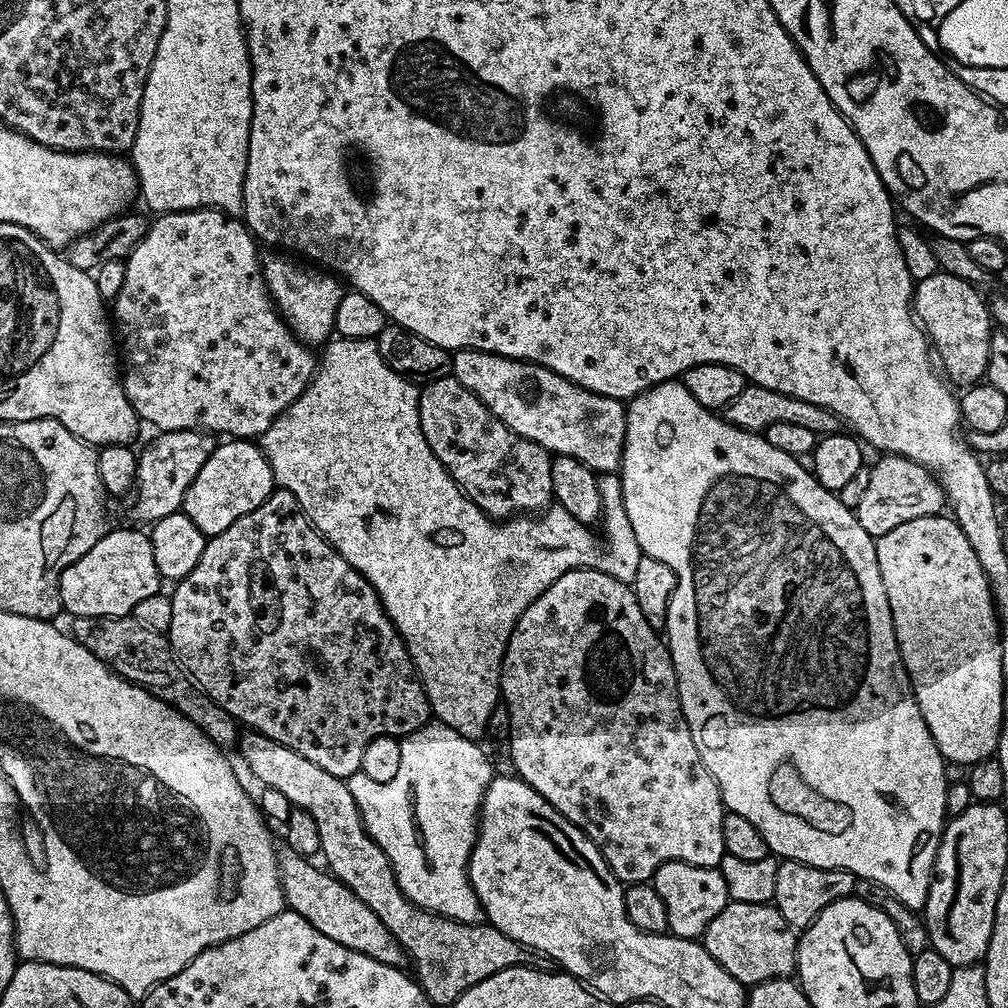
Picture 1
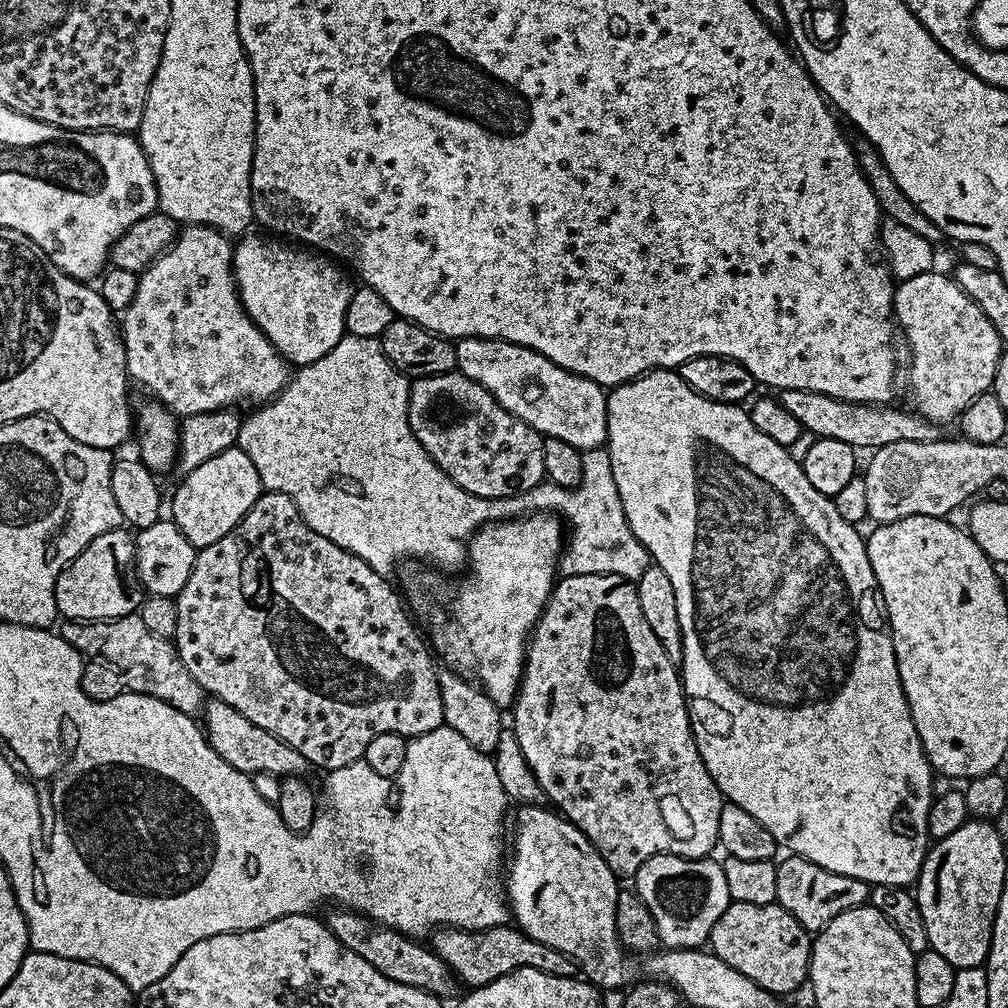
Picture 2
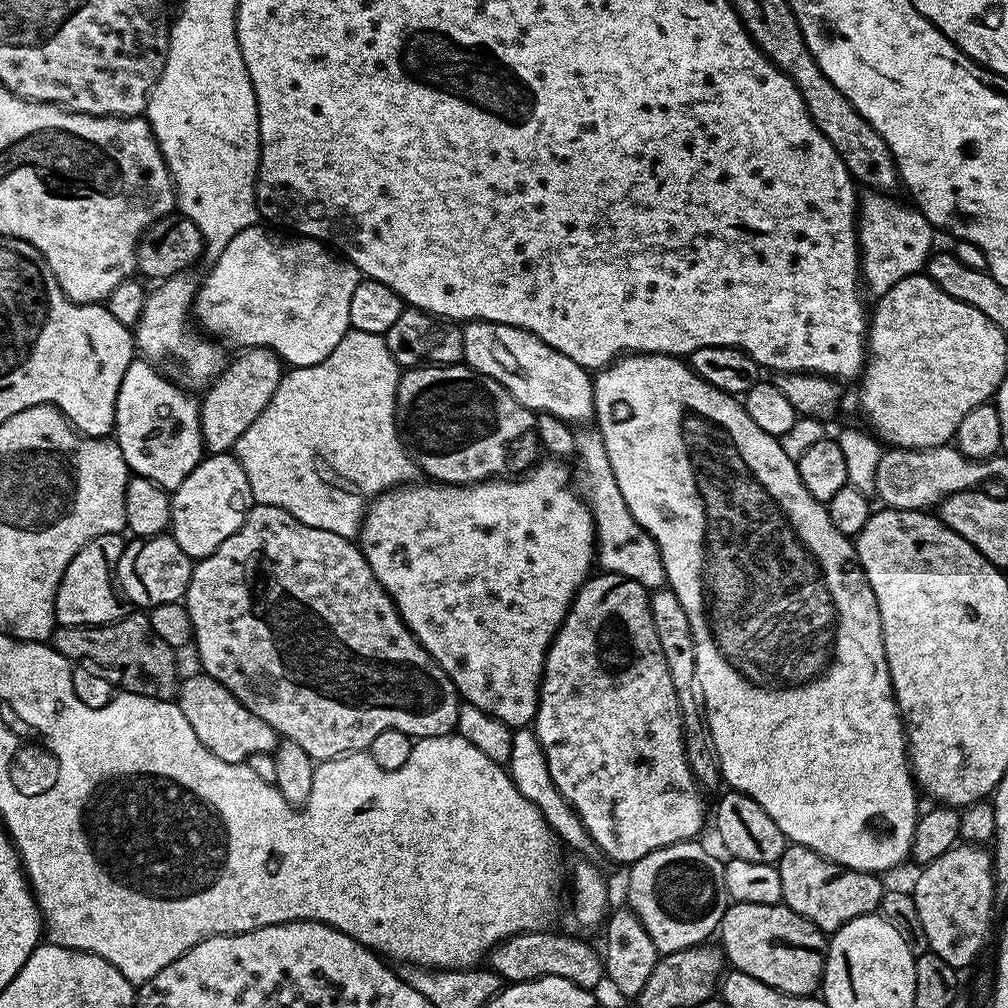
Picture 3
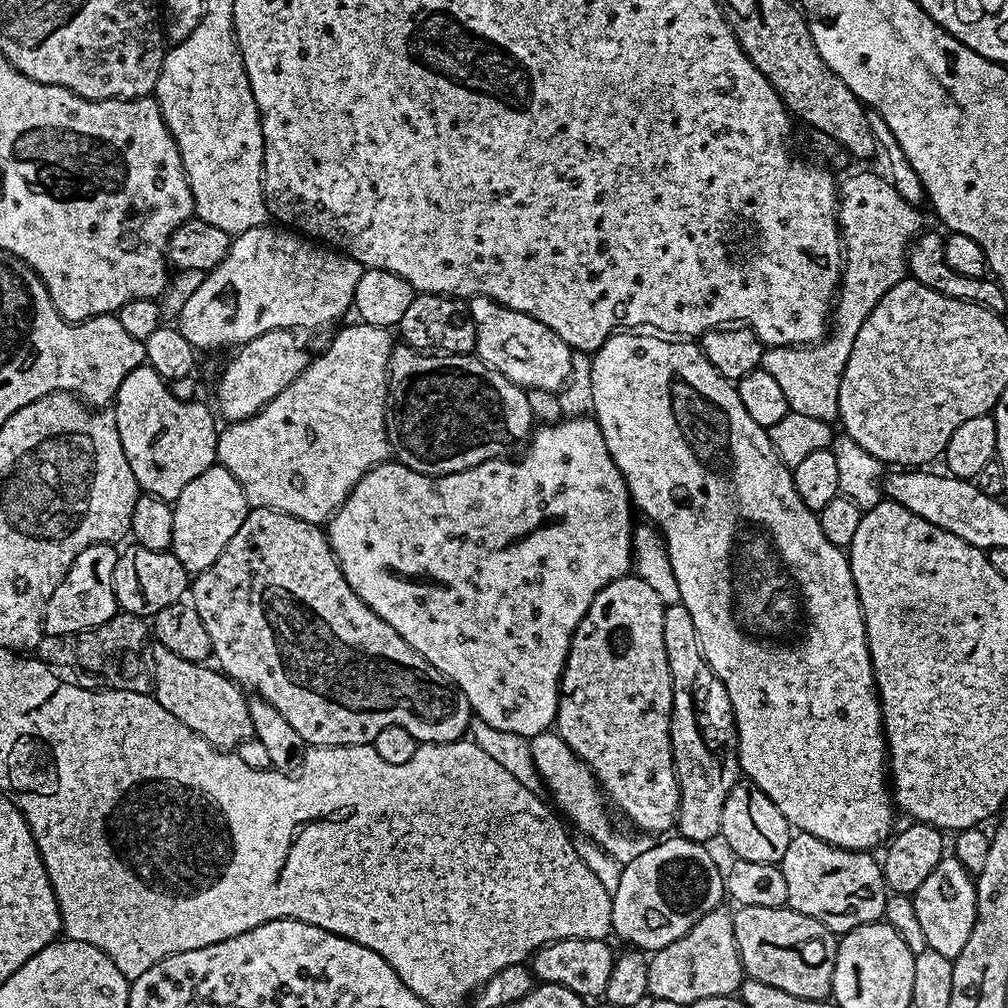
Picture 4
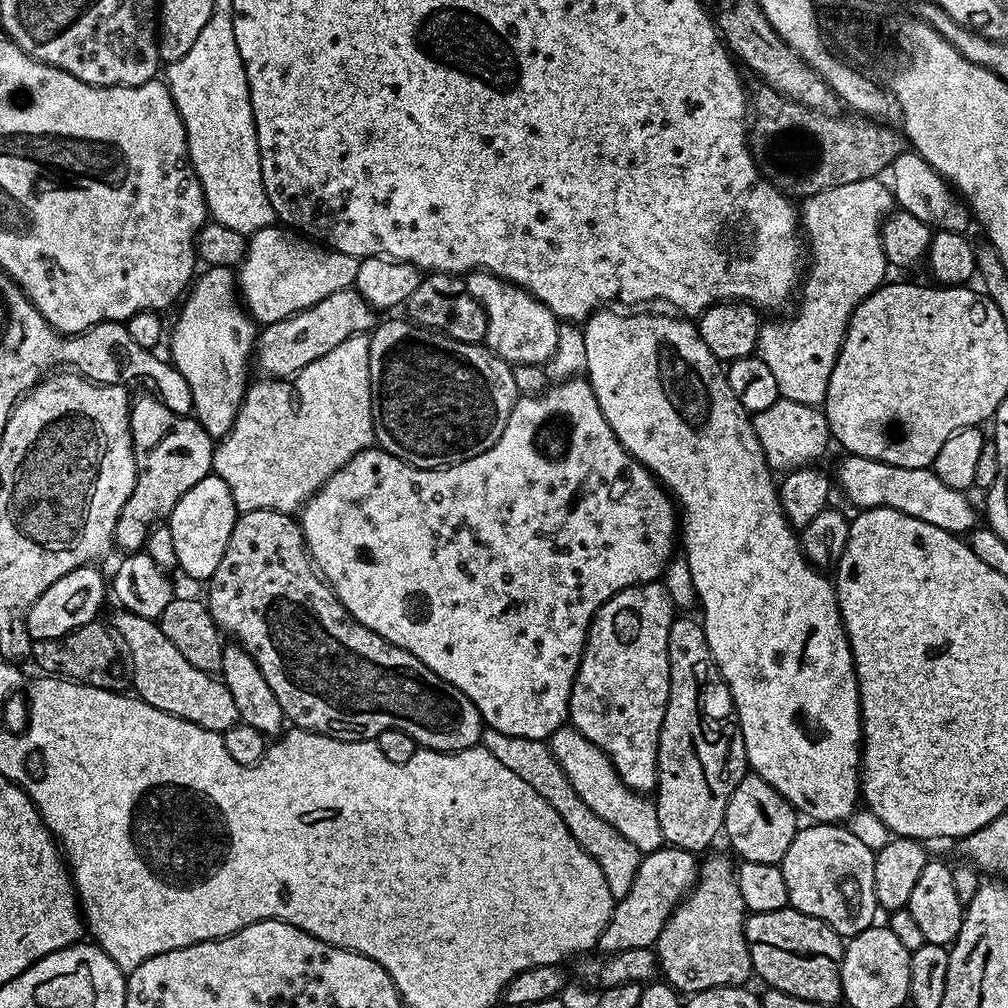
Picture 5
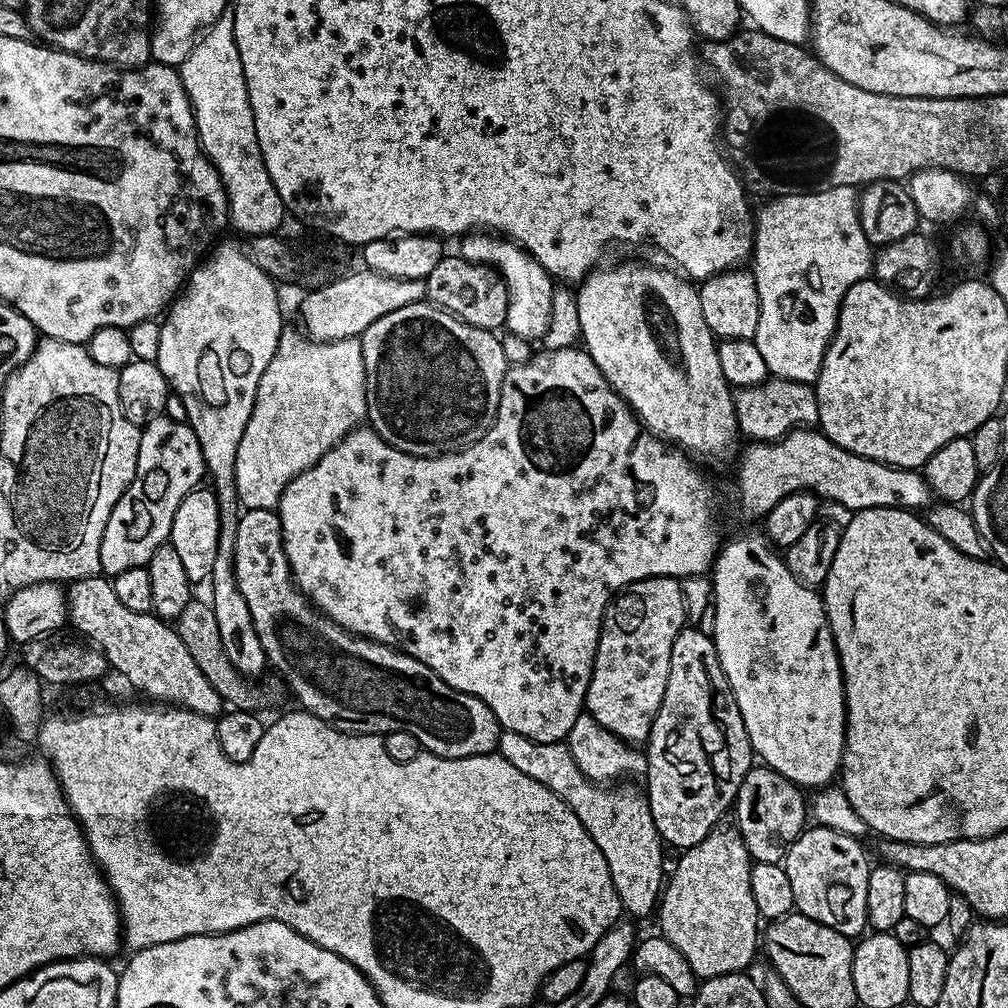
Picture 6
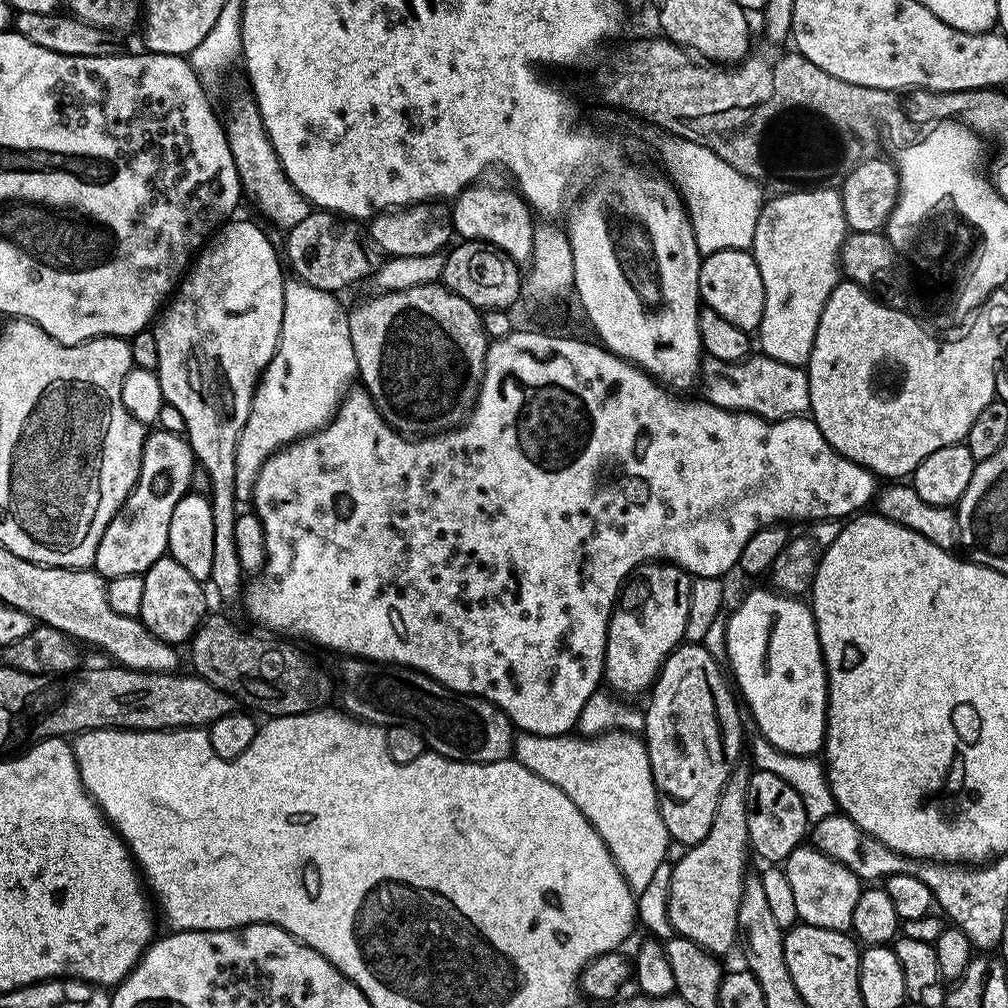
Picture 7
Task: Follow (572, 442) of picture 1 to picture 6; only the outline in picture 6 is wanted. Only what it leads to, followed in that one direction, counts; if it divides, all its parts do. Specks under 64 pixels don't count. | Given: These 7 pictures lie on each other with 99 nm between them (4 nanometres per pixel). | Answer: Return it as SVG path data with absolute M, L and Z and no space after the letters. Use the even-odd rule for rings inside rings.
M477 230L465 235L459 244L458 254L463 260L469 260L471 264L477 266L487 266L504 279L504 285L508 291L507 331L529 342L543 341L551 318L553 277L549 276L544 267L520 245L512 243L507 238L501 238L499 235Z

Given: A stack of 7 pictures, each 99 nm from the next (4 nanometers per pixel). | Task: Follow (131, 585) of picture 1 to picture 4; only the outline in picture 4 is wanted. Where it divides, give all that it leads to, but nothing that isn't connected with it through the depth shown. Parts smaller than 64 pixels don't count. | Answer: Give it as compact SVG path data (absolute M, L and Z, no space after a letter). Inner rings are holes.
M91 544L74 558L66 578L50 594L44 607L44 631L54 634L74 634L87 628L97 628L116 615L118 605L114 594L114 566L118 555L112 544Z

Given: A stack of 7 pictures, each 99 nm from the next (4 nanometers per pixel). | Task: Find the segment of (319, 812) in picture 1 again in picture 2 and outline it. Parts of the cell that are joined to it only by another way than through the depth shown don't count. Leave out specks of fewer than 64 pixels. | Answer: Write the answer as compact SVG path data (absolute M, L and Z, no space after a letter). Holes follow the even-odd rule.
M212 698L205 703L202 727L207 735L208 745L216 751L218 758L230 762L234 770L249 774L261 772L281 778L285 776L300 778L305 775L304 771L309 771L308 760L302 758L302 754L298 754L294 746L286 746L286 742L274 738L270 730L262 730L262 726L254 726L250 718L242 718L242 714L238 714L234 706L226 706L226 702ZM503 924L481 932L467 932L464 928L437 928L431 933L430 947L438 959L452 971L461 985L469 989L481 988L519 968L542 970L555 976L576 976L576 961L566 954L530 938L515 926Z

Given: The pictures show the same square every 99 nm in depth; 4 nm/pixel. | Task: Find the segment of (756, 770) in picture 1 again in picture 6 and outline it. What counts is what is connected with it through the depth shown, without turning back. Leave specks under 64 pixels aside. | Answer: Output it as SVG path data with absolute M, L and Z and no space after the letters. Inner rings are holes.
M620 264L617 268L597 267L588 273L579 285L580 292L575 293L578 306L578 319L581 322L580 340L588 357L602 370L606 382L612 385L612 389L628 403L629 408L636 414L636 419L652 435L660 437L661 440L683 450L689 457L697 458L701 456L704 460L724 460L732 451L735 453L736 436L740 432L740 427L736 421L736 411L732 401L734 392L726 382L722 374L722 365L718 363L718 343L717 337L712 335L710 326L702 318L702 302L697 285L693 281L685 278L679 271L668 268L655 268L652 264ZM759 531L748 532L745 536L740 536L737 540L732 540L723 545L716 553L716 562L710 569L710 579L712 582L712 607L710 609L710 635L716 644L718 668L724 671L724 676L728 679L728 688L732 691L732 696L736 699L736 708L740 711L740 720L744 723L744 732L748 735L748 740L752 743L752 748L761 756L763 763L769 768L773 768L782 778L800 785L801 789L819 790L831 785L837 779L840 771L840 759L844 753L844 679L840 669L840 659L838 650L834 642L834 634L830 630L828 615L824 609L824 597L815 588L802 586L794 574L784 565L783 555L774 547L771 540Z

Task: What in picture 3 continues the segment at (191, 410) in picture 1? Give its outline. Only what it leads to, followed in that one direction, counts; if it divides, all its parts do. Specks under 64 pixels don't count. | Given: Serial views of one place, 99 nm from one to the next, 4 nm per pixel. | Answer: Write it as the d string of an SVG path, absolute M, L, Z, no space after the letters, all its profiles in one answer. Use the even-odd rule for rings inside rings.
M179 274L161 280L153 287L156 289L148 292L146 306L142 306L142 318L138 318L134 325L134 348L147 361L168 359L180 364L181 374L194 387L203 389L224 373L226 359L224 360L224 352L215 339L201 334L195 327L184 328L184 323L190 320L190 309L198 289L198 280L190 275L192 274Z

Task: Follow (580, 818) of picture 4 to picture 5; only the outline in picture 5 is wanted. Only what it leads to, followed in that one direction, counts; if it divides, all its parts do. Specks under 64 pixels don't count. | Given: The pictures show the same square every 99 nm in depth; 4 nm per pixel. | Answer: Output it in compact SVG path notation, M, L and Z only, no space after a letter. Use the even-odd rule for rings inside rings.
M565 726L549 736L546 743L552 749L558 766L562 766L566 778L570 778L570 786L574 786L578 798L582 798L582 802L586 802L586 806L590 806L598 818L610 822L610 826L614 826L614 830L618 830L618 834L622 834L622 838L626 838L626 842L633 844L641 854L657 852L665 847L666 841L662 826L658 823L655 803L647 795L627 788L610 758L602 749L594 746L586 734L577 728Z

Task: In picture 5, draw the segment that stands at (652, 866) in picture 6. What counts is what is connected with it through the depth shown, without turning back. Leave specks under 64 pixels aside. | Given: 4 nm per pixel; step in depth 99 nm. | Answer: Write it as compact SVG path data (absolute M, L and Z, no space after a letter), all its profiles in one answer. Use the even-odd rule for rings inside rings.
M485 727L482 746L487 752L494 754L494 758L498 758L502 766L507 766L513 774L518 774L522 782L527 782L532 789L538 790L538 794L542 794L542 798L546 798L546 802L550 802L554 810L558 810L562 822L566 822L566 830L574 834L574 842L578 842L578 846L582 846L582 850L586 850L586 854L590 854L590 858L598 862L602 874L606 874L606 886L610 886L613 901L626 898L626 894L630 894L634 874L638 874L641 852L633 844L626 842L626 838L622 838L622 834L618 834L618 830L614 830L610 822L598 818L598 814L594 814L594 810L590 810L590 806L586 806L586 802L578 798L574 786L570 786L570 778L566 778L562 766L558 766L547 743L534 738L514 738L510 734Z

